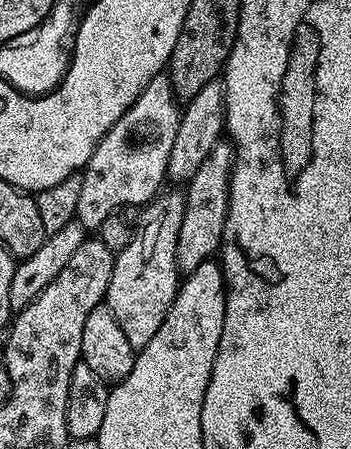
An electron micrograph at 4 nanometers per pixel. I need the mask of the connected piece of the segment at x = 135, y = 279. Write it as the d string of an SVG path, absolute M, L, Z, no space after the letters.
M161 192L142 210L142 225L134 240L126 244L115 255L114 272L110 276L106 304L114 312L114 320L122 327L122 333L134 349L139 351L150 340L154 332L162 328L166 312L172 307L178 289L176 253L178 252L178 228L182 228L184 194Z

